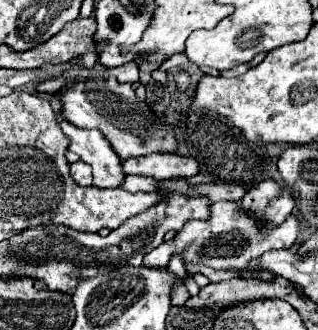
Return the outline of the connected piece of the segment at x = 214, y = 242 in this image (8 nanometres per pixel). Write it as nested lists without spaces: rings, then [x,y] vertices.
[[[218,201],[212,203],[212,215],[204,221],[186,223],[184,229],[178,231],[174,241],[164,241],[160,247],[150,251],[144,257],[144,265],[148,267],[166,267],[170,257],[178,253],[184,261],[202,263],[212,269],[248,269],[250,261],[260,259],[266,251],[272,249],[290,249],[296,243],[300,231],[300,221],[290,215],[282,225],[266,225],[264,221],[252,217],[248,211],[240,207],[236,201]]]

